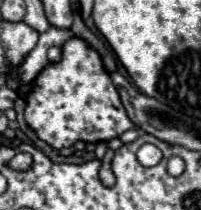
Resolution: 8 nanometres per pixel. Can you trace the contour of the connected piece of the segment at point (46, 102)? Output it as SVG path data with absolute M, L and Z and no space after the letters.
M72 36L62 46L62 58L42 68L32 82L32 88L26 96L24 120L42 142L56 150L72 146L78 140L106 142L134 128L126 116L110 74L104 70L100 54L78 36Z

